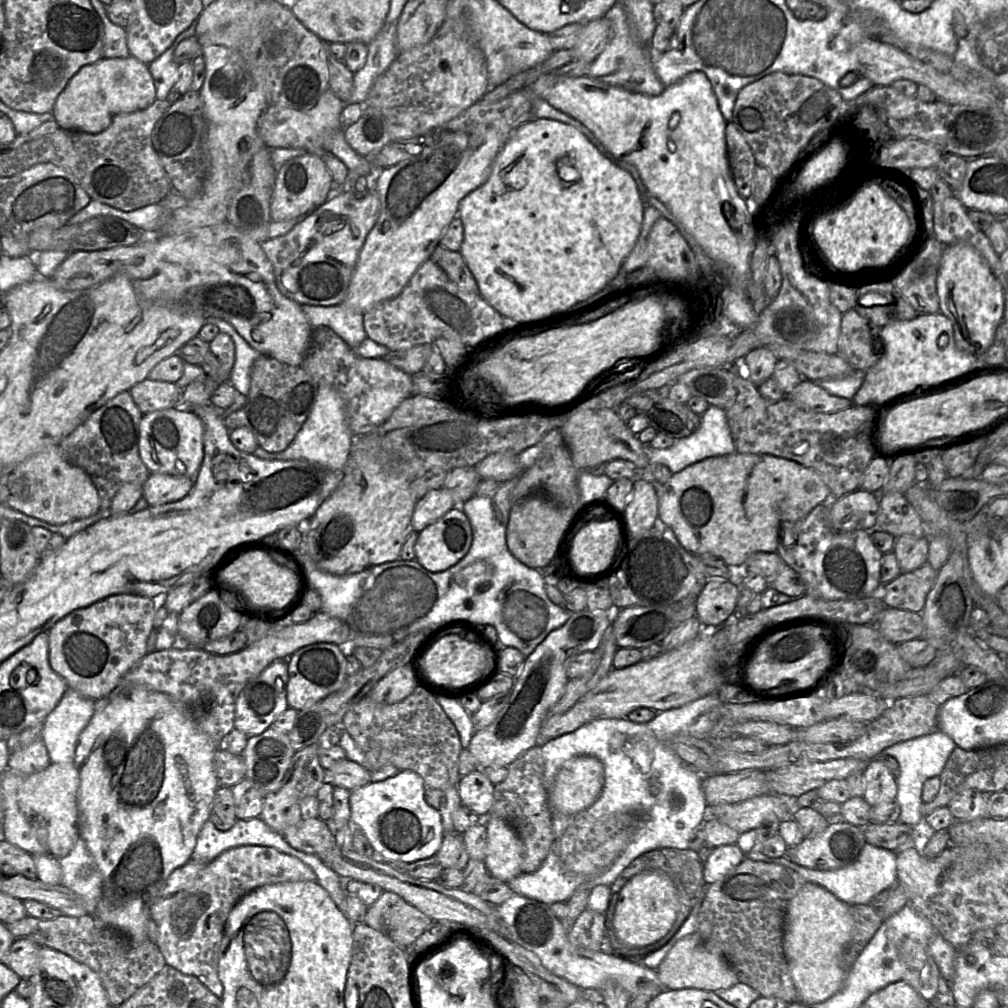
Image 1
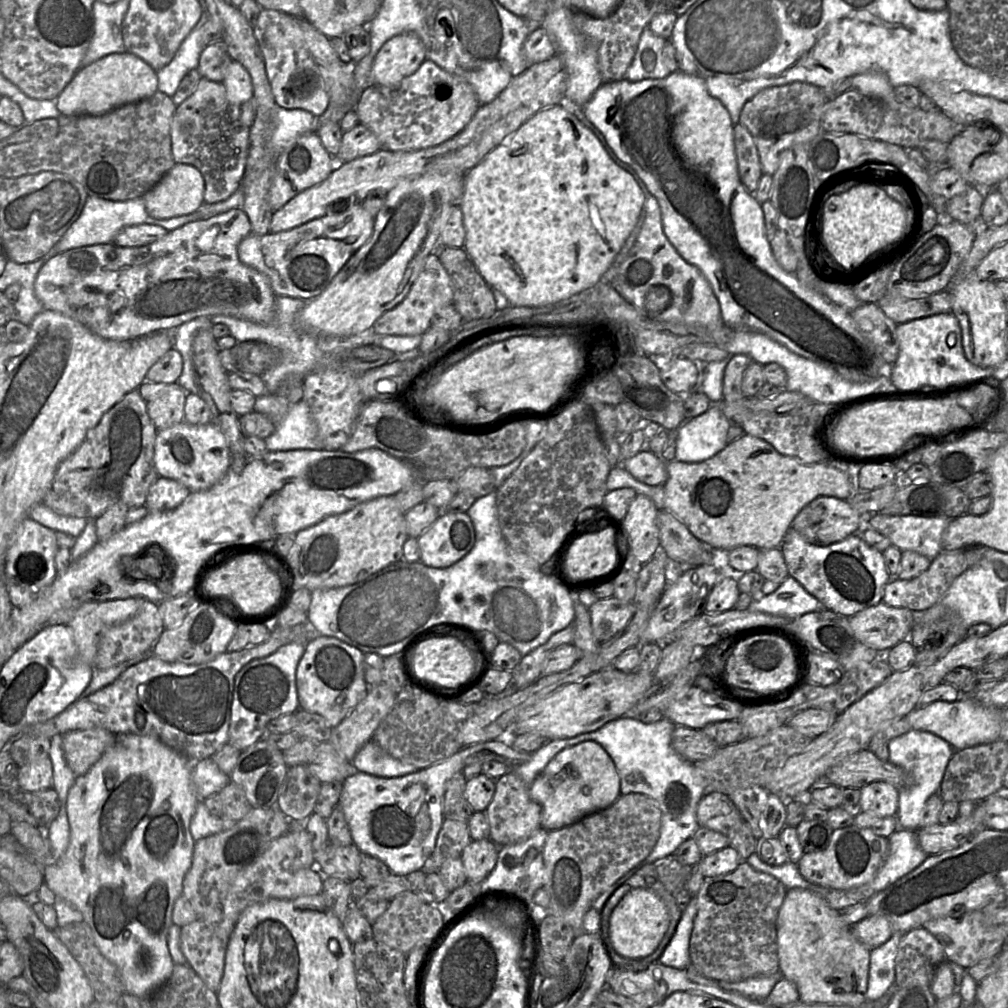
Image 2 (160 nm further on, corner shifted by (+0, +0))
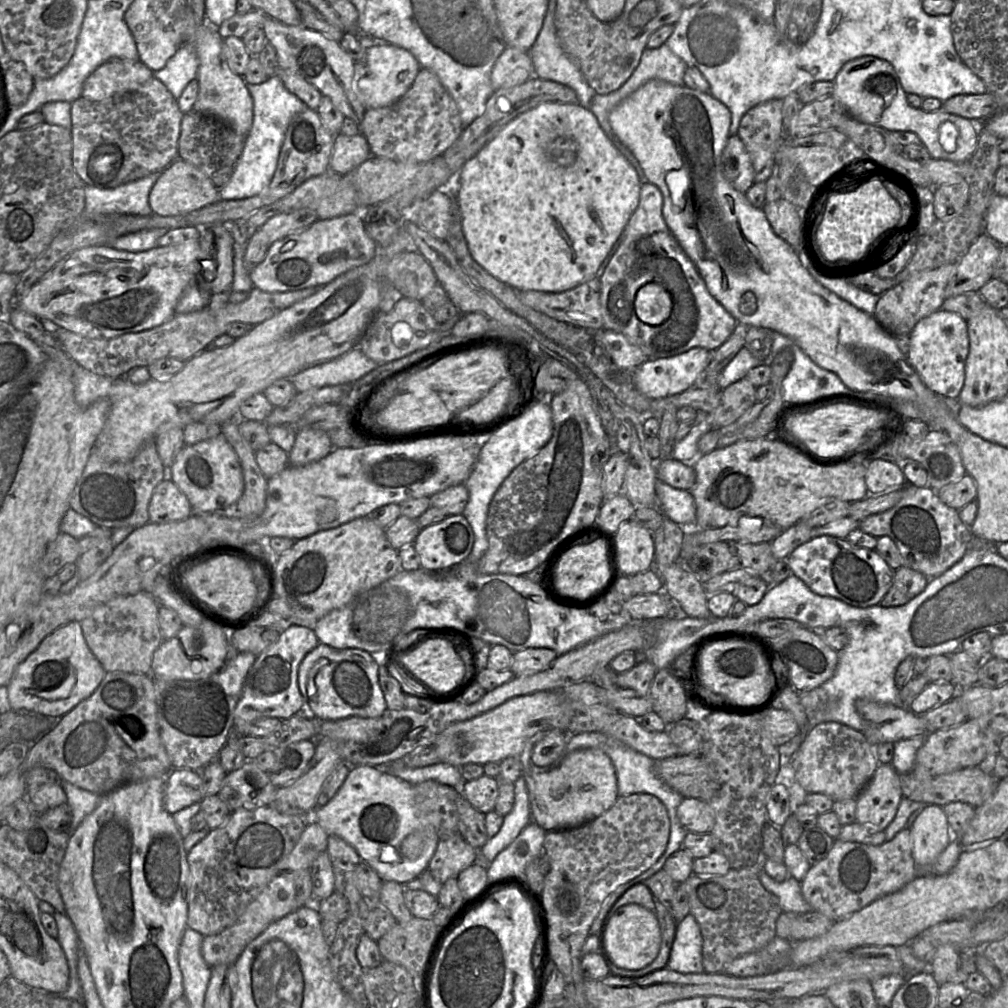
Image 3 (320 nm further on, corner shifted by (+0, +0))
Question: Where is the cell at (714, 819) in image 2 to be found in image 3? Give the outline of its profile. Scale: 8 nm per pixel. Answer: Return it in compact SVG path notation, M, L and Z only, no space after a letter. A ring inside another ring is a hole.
M683 798L677 808L677 816L687 832L710 833L715 823L710 805L696 798Z

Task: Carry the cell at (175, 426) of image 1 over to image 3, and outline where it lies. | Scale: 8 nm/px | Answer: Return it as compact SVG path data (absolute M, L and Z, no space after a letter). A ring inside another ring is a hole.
M223 435L193 445L185 445L167 470L167 476L187 496L194 513L224 511L240 500L245 489L240 460Z

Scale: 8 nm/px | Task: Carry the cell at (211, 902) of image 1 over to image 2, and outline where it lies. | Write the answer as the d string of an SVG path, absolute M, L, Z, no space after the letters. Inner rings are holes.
M286 833L275 839L256 861L236 876L218 907L208 910L200 919L181 928L180 948L186 958L186 965L210 990L216 993L219 990L230 936L247 907L270 899L296 899L321 892L323 874L311 868L292 871L295 856L295 838L292 834Z

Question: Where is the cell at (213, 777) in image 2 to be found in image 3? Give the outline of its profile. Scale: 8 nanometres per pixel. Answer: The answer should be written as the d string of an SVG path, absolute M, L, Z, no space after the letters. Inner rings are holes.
M173 769L166 776L165 809L172 815L198 803L204 798L202 772L191 769Z

